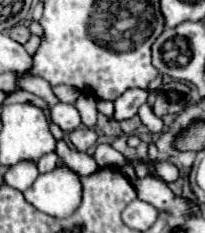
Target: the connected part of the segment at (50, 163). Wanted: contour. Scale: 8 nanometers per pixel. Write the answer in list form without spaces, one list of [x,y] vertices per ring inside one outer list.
[[[47,153],[45,157],[41,157],[41,159],[37,161],[37,169],[39,169],[41,173],[47,173],[47,171],[53,171],[53,169],[57,167],[57,163],[59,163],[57,153]]]

